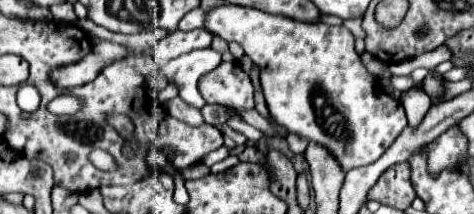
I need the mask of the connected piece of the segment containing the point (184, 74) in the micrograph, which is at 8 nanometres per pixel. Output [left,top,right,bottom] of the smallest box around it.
[161,47,221,109]

